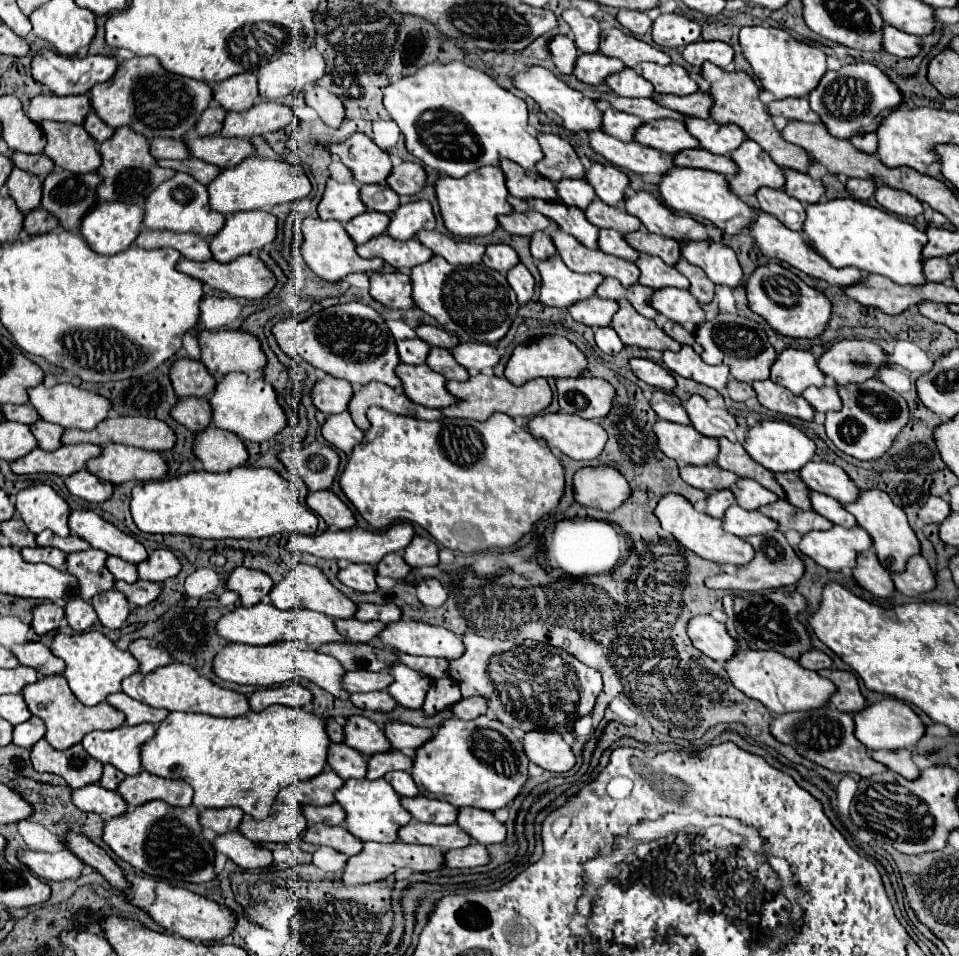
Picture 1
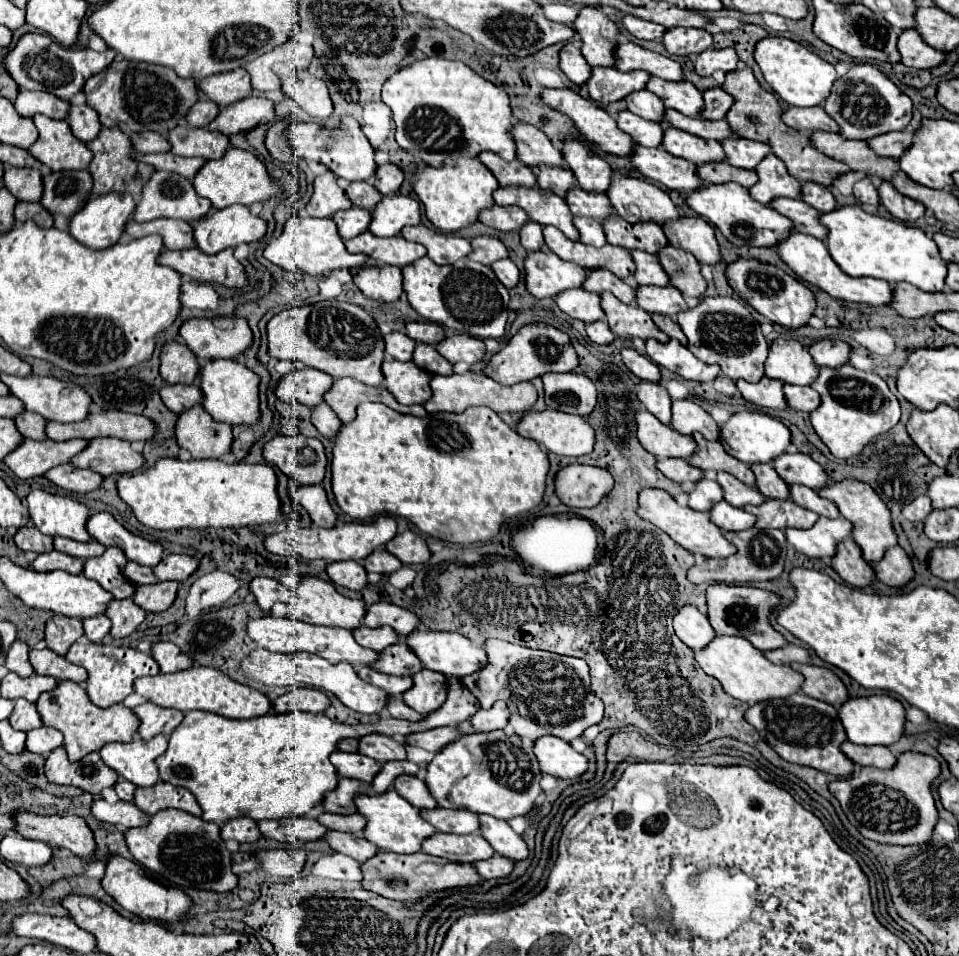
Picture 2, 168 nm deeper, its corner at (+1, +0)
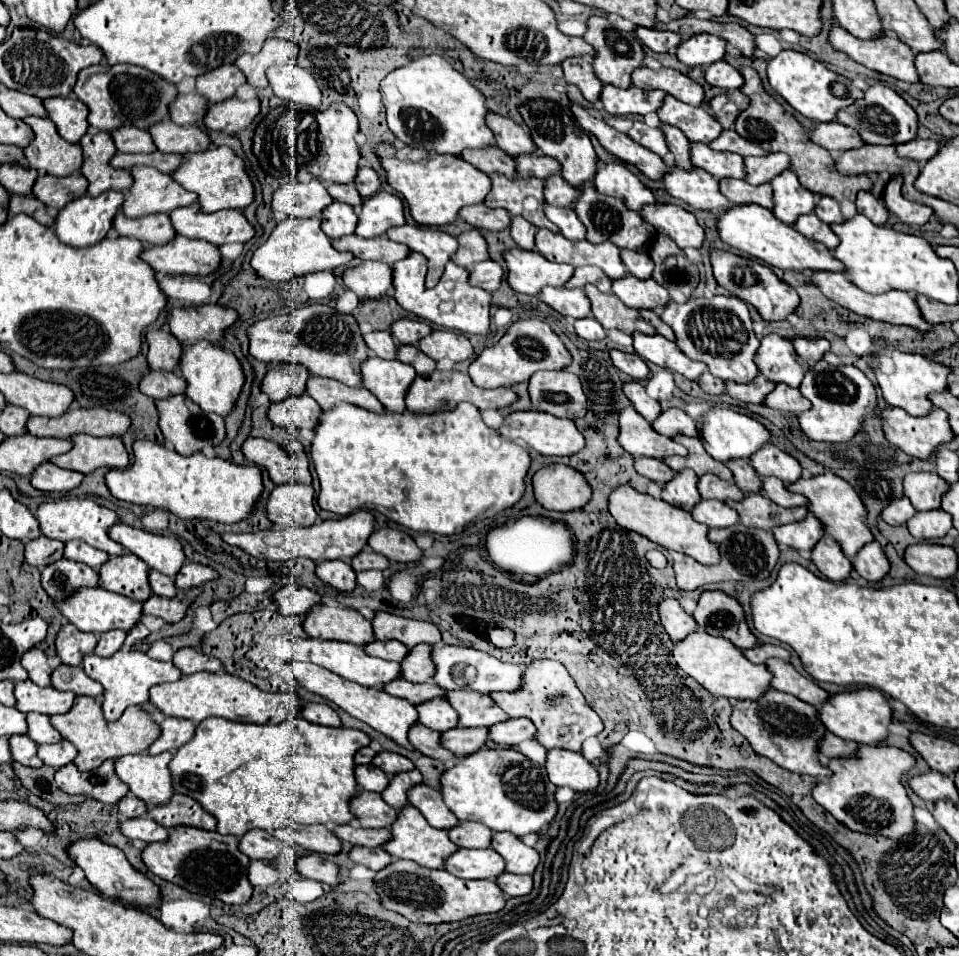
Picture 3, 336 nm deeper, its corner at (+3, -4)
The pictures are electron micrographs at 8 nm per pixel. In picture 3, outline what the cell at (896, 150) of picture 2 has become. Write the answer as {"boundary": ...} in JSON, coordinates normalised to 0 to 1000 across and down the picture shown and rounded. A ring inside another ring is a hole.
{"boundary":[[[956,144],[952,149],[935,153],[935,161],[940,161],[942,165],[956,167],[960,172],[965,172],[967,167],[971,167],[977,159],[979,159],[979,151],[975,146],[960,146],[960,144]]]}

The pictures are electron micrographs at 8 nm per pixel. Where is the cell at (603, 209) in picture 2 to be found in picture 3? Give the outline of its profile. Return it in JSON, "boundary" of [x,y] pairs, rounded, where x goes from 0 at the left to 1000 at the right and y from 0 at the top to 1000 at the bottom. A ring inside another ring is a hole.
{"boundary":[[[577,182],[572,186],[568,186],[568,211],[577,213],[577,215],[597,215],[597,209],[602,207],[604,199],[593,195],[585,182]]]}

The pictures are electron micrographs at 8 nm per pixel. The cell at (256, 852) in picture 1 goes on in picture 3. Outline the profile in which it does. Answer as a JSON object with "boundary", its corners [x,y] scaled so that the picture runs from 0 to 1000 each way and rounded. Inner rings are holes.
{"boundary":[[[333,893],[310,897],[310,910],[316,918],[339,923],[343,927],[351,927],[351,925],[358,923],[356,916],[353,916],[353,906],[345,900],[335,897]]]}

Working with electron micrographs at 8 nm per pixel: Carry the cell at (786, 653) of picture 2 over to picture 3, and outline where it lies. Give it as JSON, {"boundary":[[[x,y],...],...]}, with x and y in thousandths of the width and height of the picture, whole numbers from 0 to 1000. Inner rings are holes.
{"boundary":[[[791,674],[787,678],[781,678],[781,680],[773,680],[773,684],[777,684],[779,690],[787,692],[787,695],[794,695],[798,692],[800,688],[814,688],[814,690],[823,690],[823,682],[814,676],[806,676],[806,674]]]}

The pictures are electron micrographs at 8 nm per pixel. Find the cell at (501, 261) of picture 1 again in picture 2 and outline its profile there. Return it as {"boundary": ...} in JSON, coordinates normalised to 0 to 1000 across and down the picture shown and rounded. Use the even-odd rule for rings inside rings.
{"boundary":[[[497,247],[491,251],[493,255],[493,264],[491,264],[491,270],[495,274],[502,274],[502,276],[508,276],[512,278],[514,274],[518,272],[525,272],[531,268],[527,255],[518,249],[510,249],[510,247]]]}

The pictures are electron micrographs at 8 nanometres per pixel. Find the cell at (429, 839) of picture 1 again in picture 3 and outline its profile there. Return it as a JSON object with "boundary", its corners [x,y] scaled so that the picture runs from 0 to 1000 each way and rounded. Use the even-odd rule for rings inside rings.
{"boundary":[[[479,887],[464,910],[485,921],[516,921],[527,912],[527,900],[516,889]]]}

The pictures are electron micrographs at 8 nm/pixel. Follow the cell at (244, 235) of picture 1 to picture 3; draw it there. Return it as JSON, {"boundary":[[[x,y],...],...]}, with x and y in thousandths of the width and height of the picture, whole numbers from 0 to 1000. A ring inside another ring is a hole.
{"boundary":[[[197,213],[176,222],[176,228],[185,245],[195,249],[210,249],[222,257],[237,253],[258,253],[266,245],[264,236],[258,232],[251,220],[228,220],[214,224],[205,218],[205,213]]]}

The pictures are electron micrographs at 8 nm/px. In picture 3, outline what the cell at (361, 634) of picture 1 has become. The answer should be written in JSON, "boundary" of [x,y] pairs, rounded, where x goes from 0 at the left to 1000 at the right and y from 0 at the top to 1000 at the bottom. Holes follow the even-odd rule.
{"boundary":[[[397,669],[387,672],[379,680],[385,686],[393,686],[393,688],[399,688],[399,690],[410,690],[410,692],[418,692],[426,684],[426,678],[422,678],[422,674],[418,674],[418,672],[397,672]]]}

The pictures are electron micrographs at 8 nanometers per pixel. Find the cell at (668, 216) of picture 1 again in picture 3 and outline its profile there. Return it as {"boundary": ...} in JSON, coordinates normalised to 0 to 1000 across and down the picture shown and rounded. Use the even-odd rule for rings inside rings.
{"boundary":[[[631,172],[623,176],[620,195],[627,203],[645,205],[658,220],[668,220],[673,213],[683,213],[681,201],[652,174],[652,172]]]}

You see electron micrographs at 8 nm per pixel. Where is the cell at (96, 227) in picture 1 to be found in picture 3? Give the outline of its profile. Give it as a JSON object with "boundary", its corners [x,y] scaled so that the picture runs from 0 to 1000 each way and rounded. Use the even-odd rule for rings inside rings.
{"boundary":[[[112,199],[99,207],[82,205],[82,207],[74,209],[72,213],[68,213],[62,220],[59,230],[57,230],[57,243],[59,243],[62,251],[72,257],[97,257],[99,253],[105,253],[112,247],[114,238],[118,236],[118,228],[124,222],[128,209],[130,209],[130,205],[124,199]]]}

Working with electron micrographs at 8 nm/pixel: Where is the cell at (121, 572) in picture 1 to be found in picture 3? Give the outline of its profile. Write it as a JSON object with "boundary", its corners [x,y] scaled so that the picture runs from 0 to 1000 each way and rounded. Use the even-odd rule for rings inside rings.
{"boundary":[[[157,596],[155,598],[155,609],[157,609],[157,617],[160,621],[164,623],[172,623],[172,626],[182,626],[185,623],[185,615],[182,615],[182,607],[164,598],[164,596]]]}

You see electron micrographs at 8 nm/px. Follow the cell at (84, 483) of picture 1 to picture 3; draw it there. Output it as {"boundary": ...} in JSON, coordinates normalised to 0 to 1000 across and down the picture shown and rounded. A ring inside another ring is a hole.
{"boundary":[[[53,483],[41,485],[32,496],[32,508],[43,515],[70,515],[84,506],[84,494],[72,494]]]}

